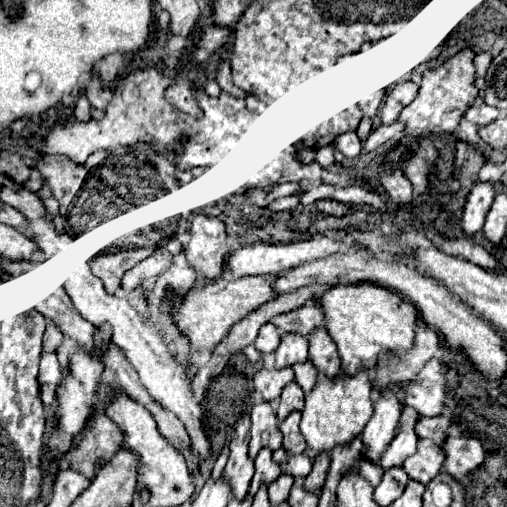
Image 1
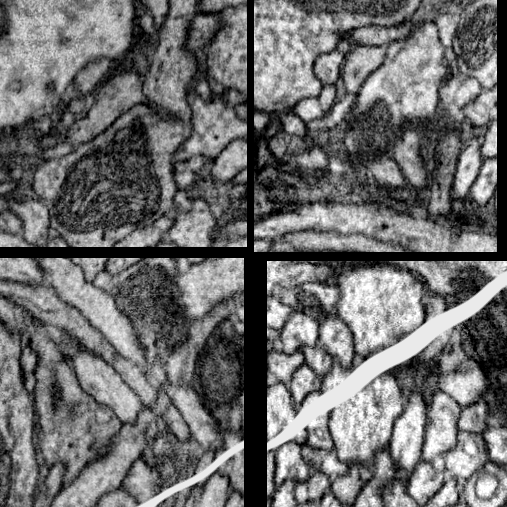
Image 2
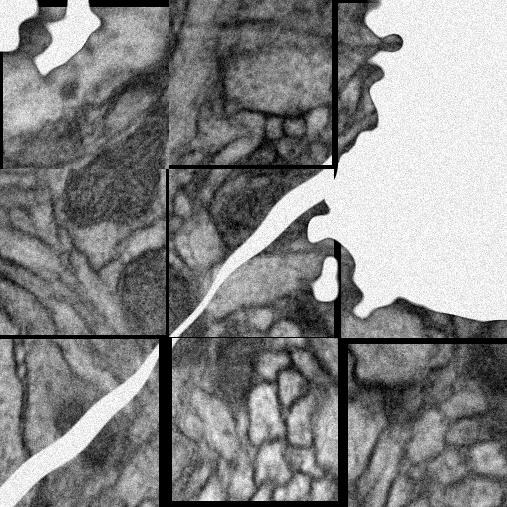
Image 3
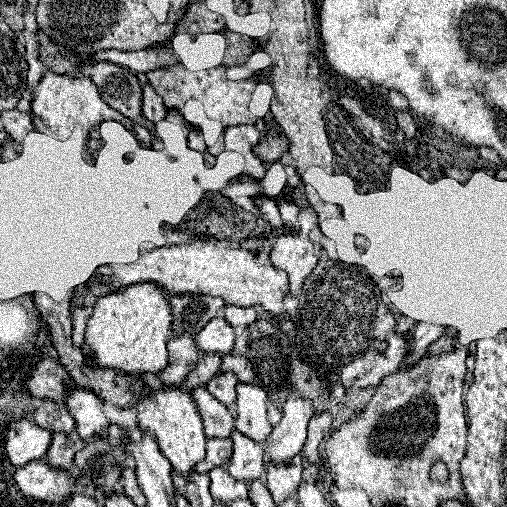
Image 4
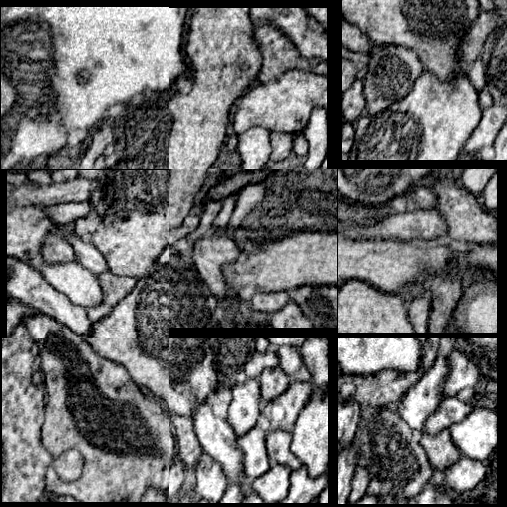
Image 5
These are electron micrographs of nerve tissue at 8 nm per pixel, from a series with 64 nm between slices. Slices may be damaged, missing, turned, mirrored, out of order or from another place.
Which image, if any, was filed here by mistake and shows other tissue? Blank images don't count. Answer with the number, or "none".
none

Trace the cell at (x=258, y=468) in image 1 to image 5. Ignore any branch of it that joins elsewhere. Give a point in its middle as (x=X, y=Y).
(x=253, y=444)

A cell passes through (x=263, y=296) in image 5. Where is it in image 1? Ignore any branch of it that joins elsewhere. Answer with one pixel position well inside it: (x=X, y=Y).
(x=270, y=336)

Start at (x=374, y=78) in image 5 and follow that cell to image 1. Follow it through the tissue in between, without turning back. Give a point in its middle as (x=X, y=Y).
(x=403, y=95)

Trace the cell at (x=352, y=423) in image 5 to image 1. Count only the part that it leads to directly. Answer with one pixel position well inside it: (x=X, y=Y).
(x=335, y=412)

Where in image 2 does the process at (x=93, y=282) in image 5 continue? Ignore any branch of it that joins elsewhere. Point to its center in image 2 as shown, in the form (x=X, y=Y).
(x=6, y=262)

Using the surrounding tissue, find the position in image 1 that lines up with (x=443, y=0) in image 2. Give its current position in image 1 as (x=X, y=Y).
(x=480, y=37)

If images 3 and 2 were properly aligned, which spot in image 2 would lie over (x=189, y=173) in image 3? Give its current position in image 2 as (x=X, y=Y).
(x=191, y=175)

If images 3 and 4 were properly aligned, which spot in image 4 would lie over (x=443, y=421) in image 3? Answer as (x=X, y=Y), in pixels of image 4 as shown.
(x=81, y=406)

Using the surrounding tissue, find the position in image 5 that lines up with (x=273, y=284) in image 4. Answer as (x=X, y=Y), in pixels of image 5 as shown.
(x=232, y=274)

